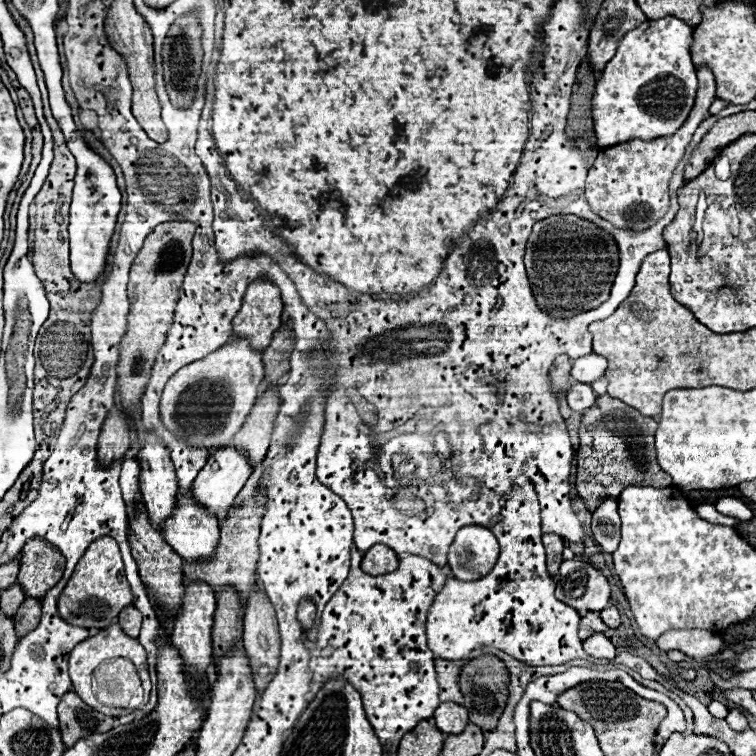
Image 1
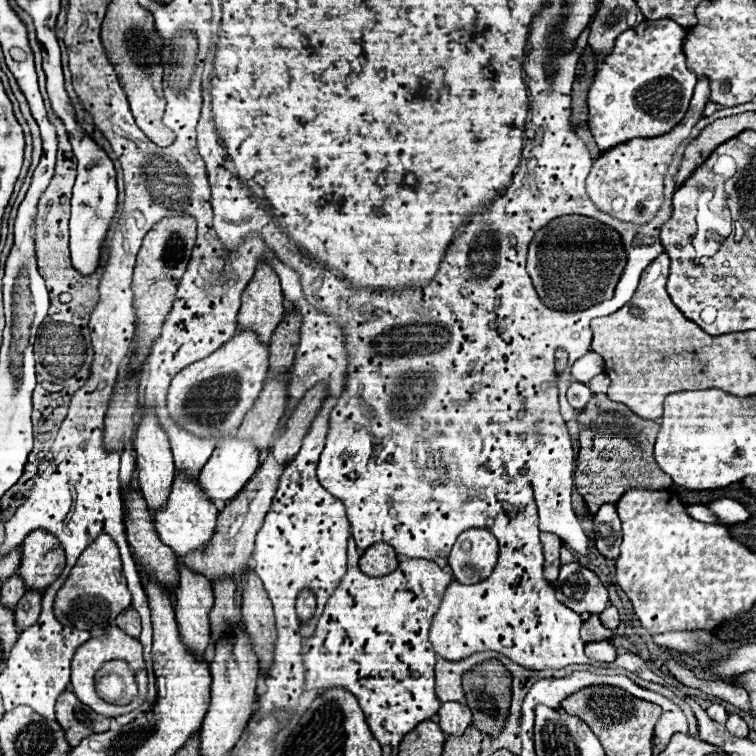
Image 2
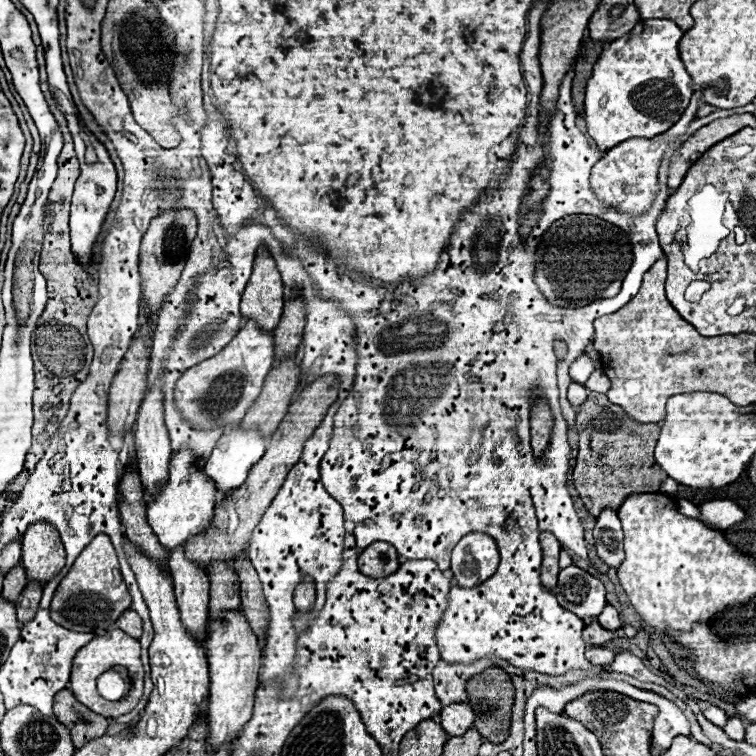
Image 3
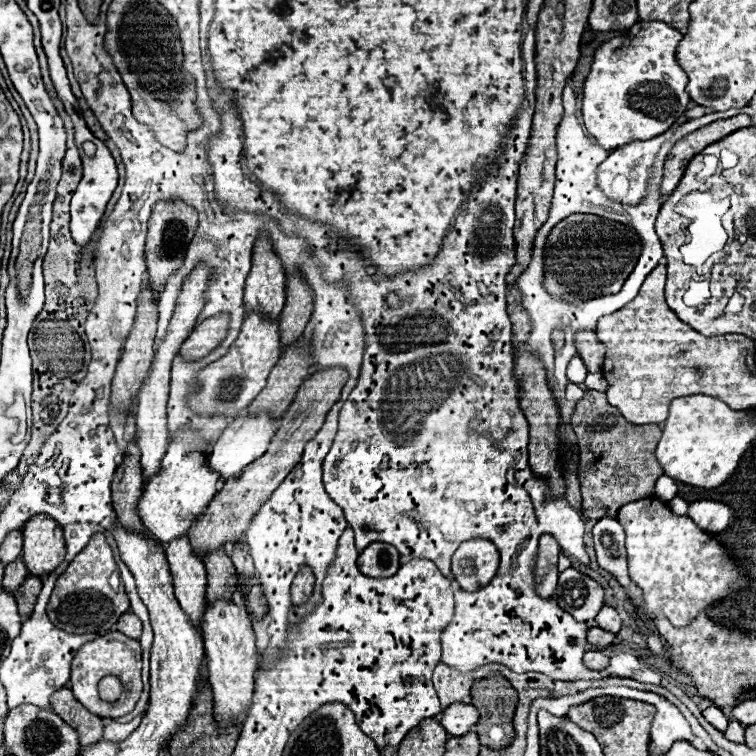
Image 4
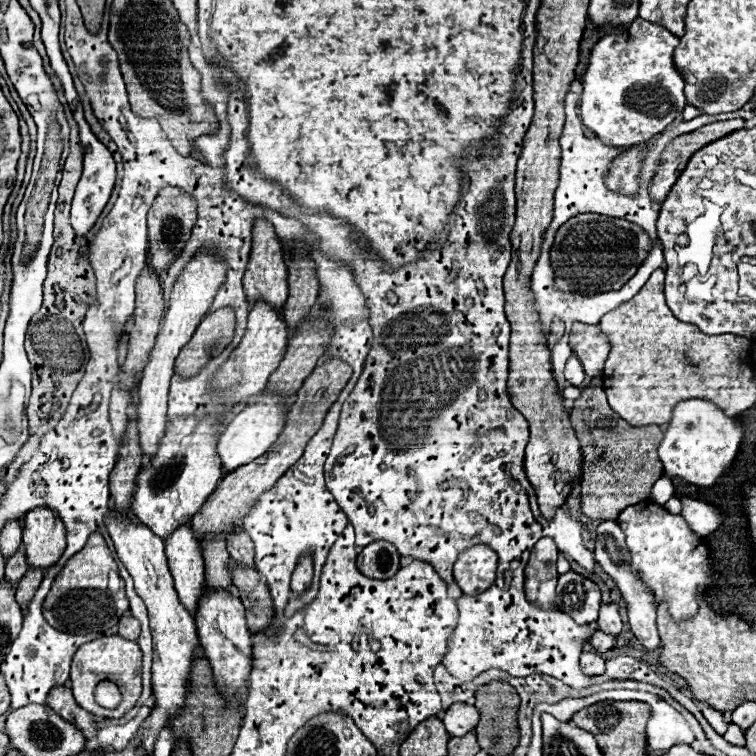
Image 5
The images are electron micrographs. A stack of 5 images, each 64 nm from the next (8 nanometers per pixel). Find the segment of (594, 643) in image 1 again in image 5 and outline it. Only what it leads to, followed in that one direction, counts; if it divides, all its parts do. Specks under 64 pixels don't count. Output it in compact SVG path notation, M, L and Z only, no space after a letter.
M584 652L580 656L580 666L582 672L588 676L600 676L606 670L606 660L598 652Z

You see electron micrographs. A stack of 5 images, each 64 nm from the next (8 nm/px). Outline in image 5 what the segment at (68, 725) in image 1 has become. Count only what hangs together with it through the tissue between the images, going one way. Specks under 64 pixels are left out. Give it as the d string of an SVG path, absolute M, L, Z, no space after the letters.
M58 686L56 690L52 690L52 694L48 694L48 706L56 714L60 714L64 720L68 720L76 728L80 728L84 732L86 740L92 740L98 734L98 726L96 726L94 716L76 704L76 700L72 698L72 690Z

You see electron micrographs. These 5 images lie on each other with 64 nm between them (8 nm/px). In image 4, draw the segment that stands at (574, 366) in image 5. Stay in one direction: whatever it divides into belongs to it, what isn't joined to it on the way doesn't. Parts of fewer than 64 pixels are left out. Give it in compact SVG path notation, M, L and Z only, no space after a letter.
M580 356L572 358L570 364L568 364L568 370L566 370L566 376L572 384L582 384L586 380L586 374L588 374L588 368L584 364L584 360Z

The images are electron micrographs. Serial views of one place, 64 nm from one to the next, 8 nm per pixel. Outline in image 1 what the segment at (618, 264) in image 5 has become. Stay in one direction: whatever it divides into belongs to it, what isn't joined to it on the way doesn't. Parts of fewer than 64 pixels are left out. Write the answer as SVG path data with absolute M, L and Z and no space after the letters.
M558 214L534 224L526 244L524 264L538 308L552 318L572 318L608 300L612 278L616 276L618 250L612 238L592 222Z

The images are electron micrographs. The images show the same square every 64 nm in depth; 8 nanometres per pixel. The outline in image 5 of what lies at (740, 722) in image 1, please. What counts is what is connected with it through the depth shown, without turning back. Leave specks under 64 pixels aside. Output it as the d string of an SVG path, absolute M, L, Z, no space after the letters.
M730 724L728 726L728 732L724 734L724 738L728 740L728 742L732 742L734 746L744 746L746 742L744 742L744 730L740 728L740 726L736 726L736 724Z

